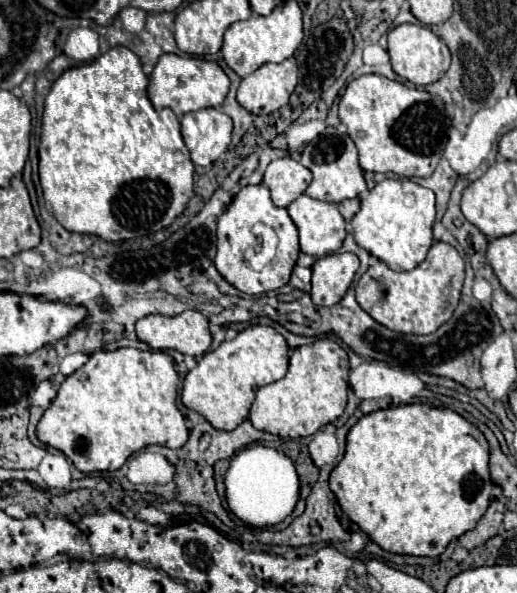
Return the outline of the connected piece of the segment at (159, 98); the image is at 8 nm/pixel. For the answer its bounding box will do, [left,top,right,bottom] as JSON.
[147,54,229,118]

